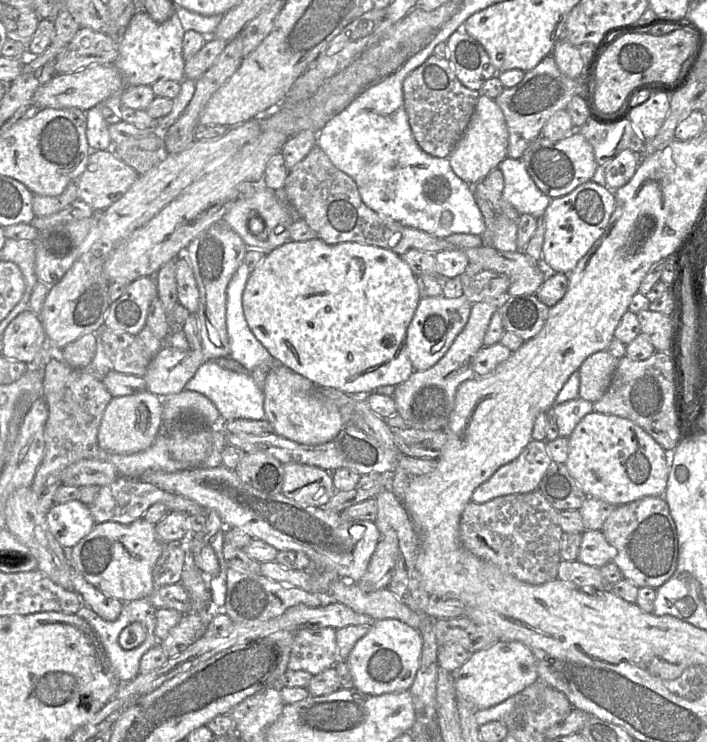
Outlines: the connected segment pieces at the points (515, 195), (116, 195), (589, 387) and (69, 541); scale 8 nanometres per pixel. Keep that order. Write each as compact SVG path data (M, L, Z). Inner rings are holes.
M506 157L498 169L504 177L503 199L520 215L543 216L551 198L536 186L522 160Z
M91 150L83 173L77 178L78 199L96 212L119 200L139 174L112 150Z
M606 350L589 356L578 370L579 398L591 403L598 401L610 385L618 360Z
M78 500L54 503L46 512L48 528L59 544L70 549L94 527L89 506Z

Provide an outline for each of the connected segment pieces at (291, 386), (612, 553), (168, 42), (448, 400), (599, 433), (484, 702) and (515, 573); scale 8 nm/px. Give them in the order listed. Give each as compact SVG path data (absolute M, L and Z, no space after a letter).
M282 364L267 374L264 387L265 419L273 433L304 445L318 445L336 438L344 427L341 414L332 400L304 376Z
M586 530L581 536L577 561L600 568L617 555L617 550L607 542L601 530Z
M174 11L163 23L155 22L147 12L132 16L123 36L119 39L119 54L113 63L120 71L124 86L149 85L160 79L184 81L185 59L182 43L185 31L177 12Z
M486 300L472 304L465 327L455 338L445 355L431 368L424 371L414 371L405 382L395 387L393 399L396 411L403 418L406 428L428 431L445 429L454 407L459 385L476 377L472 368L472 359L483 347L484 335L491 317L498 310L501 301Z
M591 412L576 425L568 437L568 444L565 465L587 498L620 506L646 496L663 496L672 465L672 452L665 451L630 420Z
M501 640L495 641L488 648L485 648L485 649L476 651L476 652L470 654L467 661L461 667L459 667L458 669L451 672L451 675L453 677L454 688L455 688L455 691L456 691L456 705L457 705L457 698L460 698L460 699L463 699L463 700L467 701L470 704L470 706L473 708L473 710L476 710L476 711L487 709L487 708L490 708L494 705L497 705L497 704L503 702L504 700L506 700L507 698L520 693L526 687L530 686L531 684L533 684L534 682L539 680L538 679L539 678L538 677L538 672L537 672L537 662L536 662L536 659L535 659L534 655L531 652L531 650L521 642L518 642L518 641L507 642L507 641L501 641Z
M538 489L500 496L483 504L470 501L461 514L459 540L468 551L498 566L504 573L531 585L542 585L557 579L561 562L563 531L558 513Z

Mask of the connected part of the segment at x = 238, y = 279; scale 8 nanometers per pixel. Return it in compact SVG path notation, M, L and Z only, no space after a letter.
M242 262L229 281L226 291L226 326L230 344L230 357L247 371L274 358L250 330L243 311L243 292L251 271Z

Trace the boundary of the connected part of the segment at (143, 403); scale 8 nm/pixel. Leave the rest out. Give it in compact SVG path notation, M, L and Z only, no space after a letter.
M144 390L111 399L98 429L98 445L101 450L108 453L137 453L149 448L159 432L162 432L162 398Z

